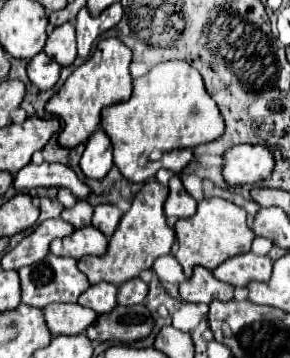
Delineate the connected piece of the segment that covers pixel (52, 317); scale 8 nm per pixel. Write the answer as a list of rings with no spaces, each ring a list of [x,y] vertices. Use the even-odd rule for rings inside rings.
[[[49,304],[43,308],[43,314],[53,336],[85,334],[97,320],[97,314],[81,304]]]

